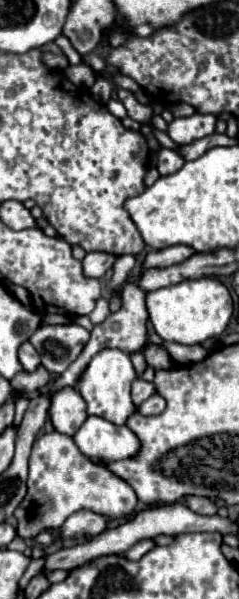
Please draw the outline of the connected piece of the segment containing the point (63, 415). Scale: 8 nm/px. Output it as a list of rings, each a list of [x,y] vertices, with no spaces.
[[[64,388],[52,396],[50,420],[60,434],[74,436],[76,430],[86,422],[86,418],[86,402],[82,400],[78,390]]]

